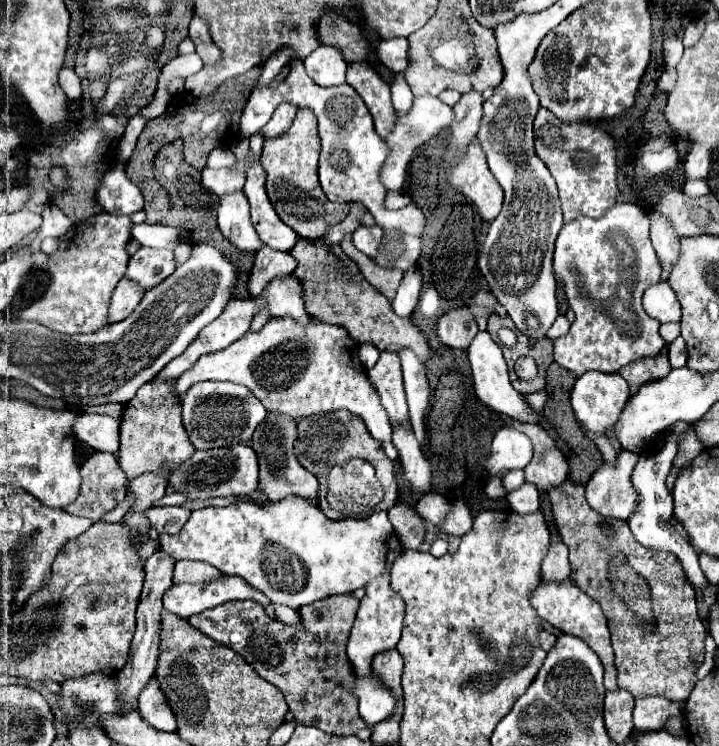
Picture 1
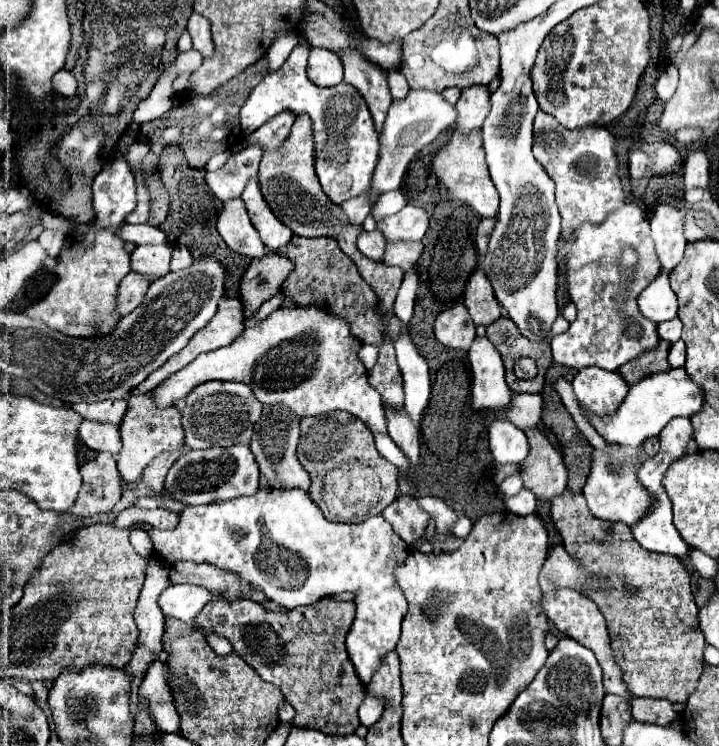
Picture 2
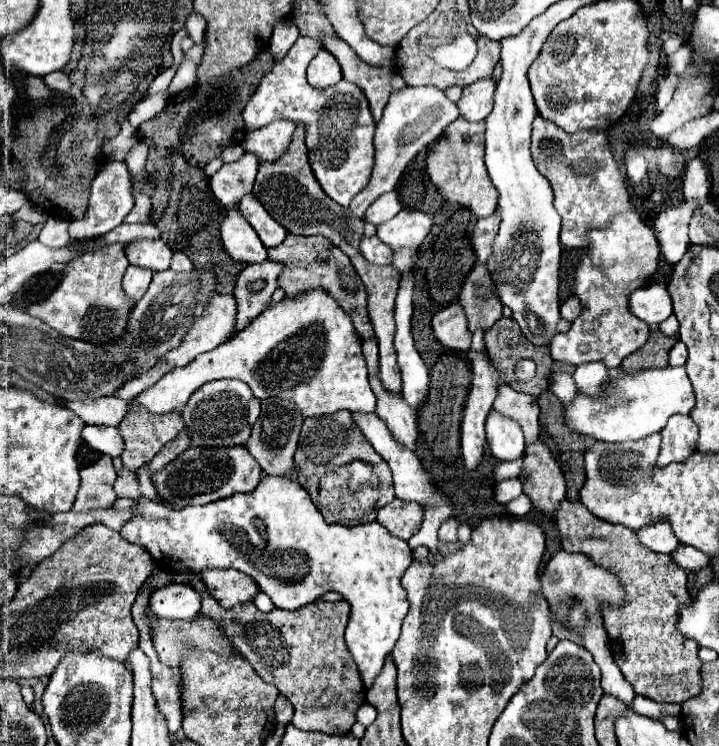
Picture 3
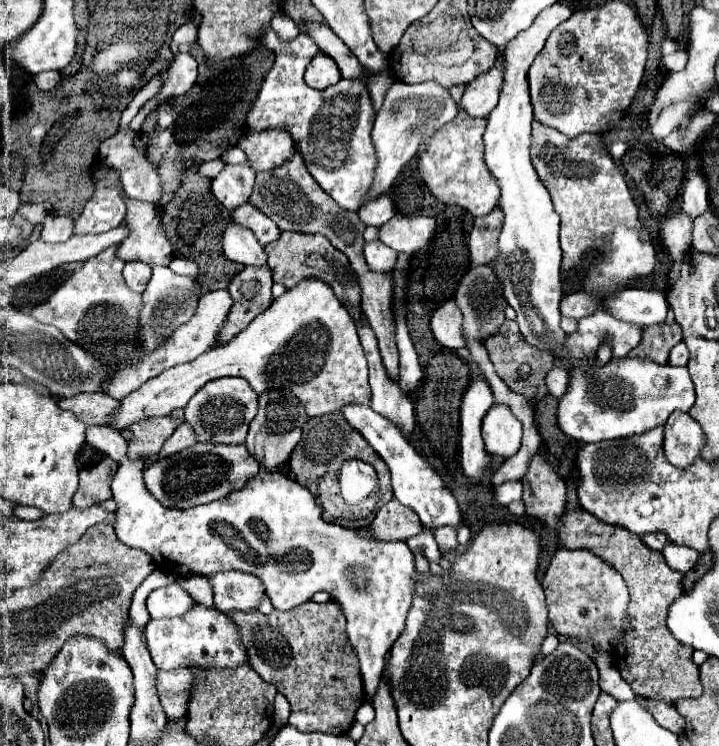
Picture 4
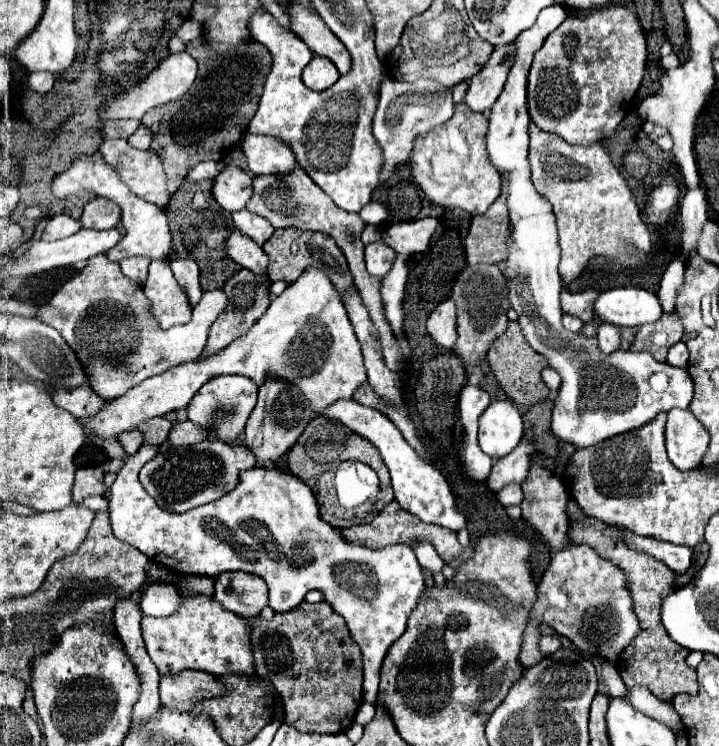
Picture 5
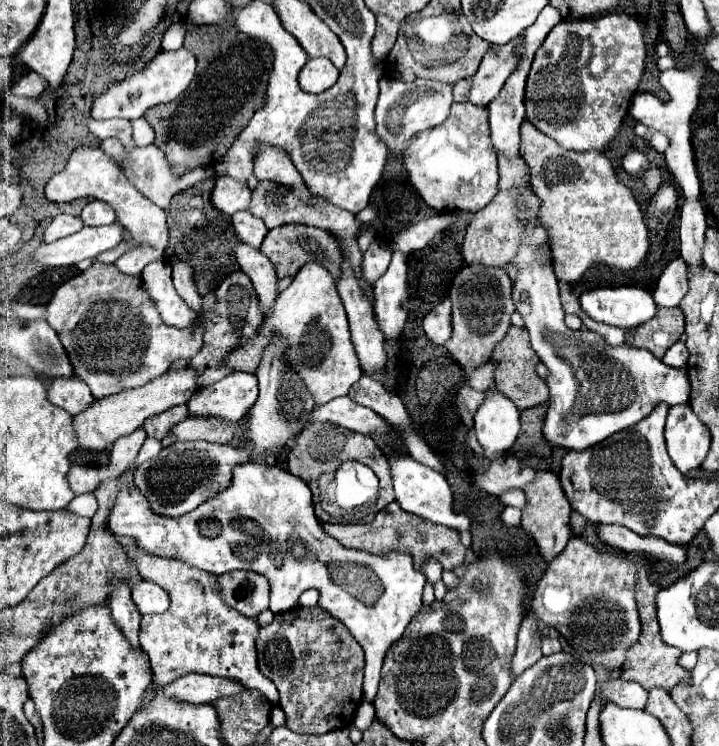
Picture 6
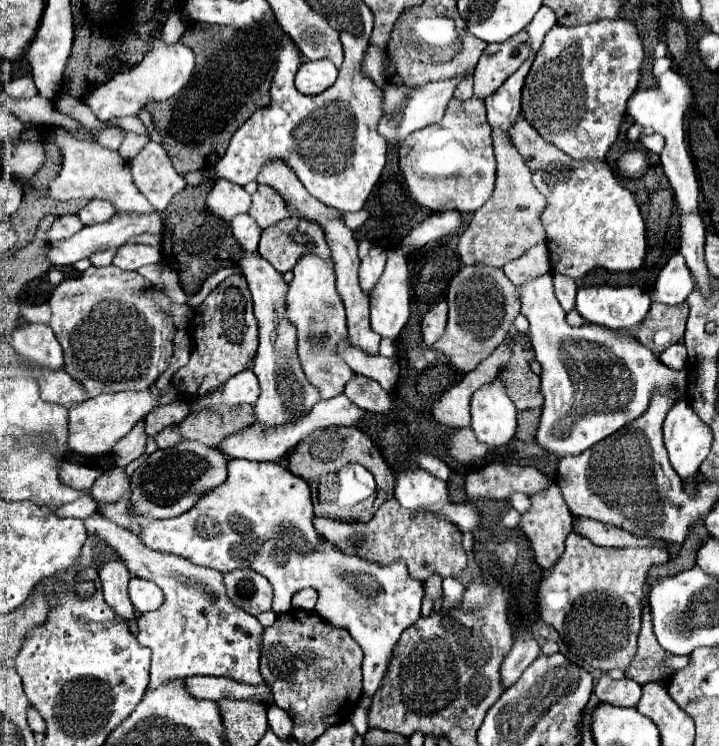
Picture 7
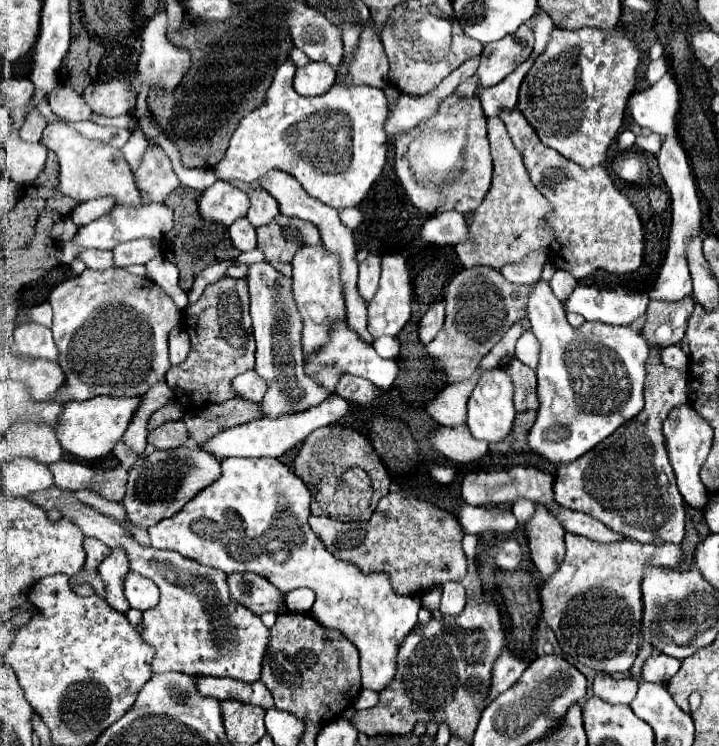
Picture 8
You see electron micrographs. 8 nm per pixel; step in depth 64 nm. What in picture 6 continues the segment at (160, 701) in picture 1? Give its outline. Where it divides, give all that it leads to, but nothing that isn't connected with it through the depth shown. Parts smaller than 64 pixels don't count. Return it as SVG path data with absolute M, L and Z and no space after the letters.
M188 674L188 676L180 676L168 682L160 690L164 696L178 700L178 702L208 704L208 702L214 702L216 698L234 696L234 694L244 692L244 686L228 678L216 678L208 674Z

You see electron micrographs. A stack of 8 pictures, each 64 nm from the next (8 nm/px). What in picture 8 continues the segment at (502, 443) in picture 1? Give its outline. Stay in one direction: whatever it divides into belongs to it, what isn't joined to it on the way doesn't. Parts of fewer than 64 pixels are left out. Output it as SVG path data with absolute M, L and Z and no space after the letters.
M494 368L494 370L482 374L478 386L474 388L474 392L468 400L468 422L466 424L474 438L486 440L486 442L500 442L510 434L512 422L516 416L516 410L512 404L512 394L514 394L512 380L508 378L504 368Z

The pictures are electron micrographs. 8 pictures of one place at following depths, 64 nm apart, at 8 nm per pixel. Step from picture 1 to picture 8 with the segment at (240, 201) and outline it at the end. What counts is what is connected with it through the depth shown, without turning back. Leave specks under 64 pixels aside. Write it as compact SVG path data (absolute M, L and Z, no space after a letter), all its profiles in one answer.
M268 262L248 266L248 286L250 286L250 316L254 322L256 338L256 366L254 372L266 380L268 388L260 402L262 416L280 418L284 414L304 412L318 406L328 398L328 392L312 382L304 374L302 356L302 322L292 300L292 280L272 268Z

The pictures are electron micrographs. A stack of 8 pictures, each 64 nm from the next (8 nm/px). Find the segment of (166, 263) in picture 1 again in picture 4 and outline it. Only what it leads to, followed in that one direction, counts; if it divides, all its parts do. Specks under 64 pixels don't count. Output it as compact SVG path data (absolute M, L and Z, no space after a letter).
M128 198L126 204L126 226L130 228L130 236L120 244L118 256L148 266L168 266L172 260L172 246L160 230L160 210L154 204L132 198Z

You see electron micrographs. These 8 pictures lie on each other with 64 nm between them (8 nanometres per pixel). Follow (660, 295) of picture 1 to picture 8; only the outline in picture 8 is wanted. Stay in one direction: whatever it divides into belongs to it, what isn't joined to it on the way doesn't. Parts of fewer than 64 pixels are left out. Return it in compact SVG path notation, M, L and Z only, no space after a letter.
M576 286L564 306L566 312L582 314L592 322L628 326L646 312L648 300L646 292L632 292L626 288L598 290L594 286Z

